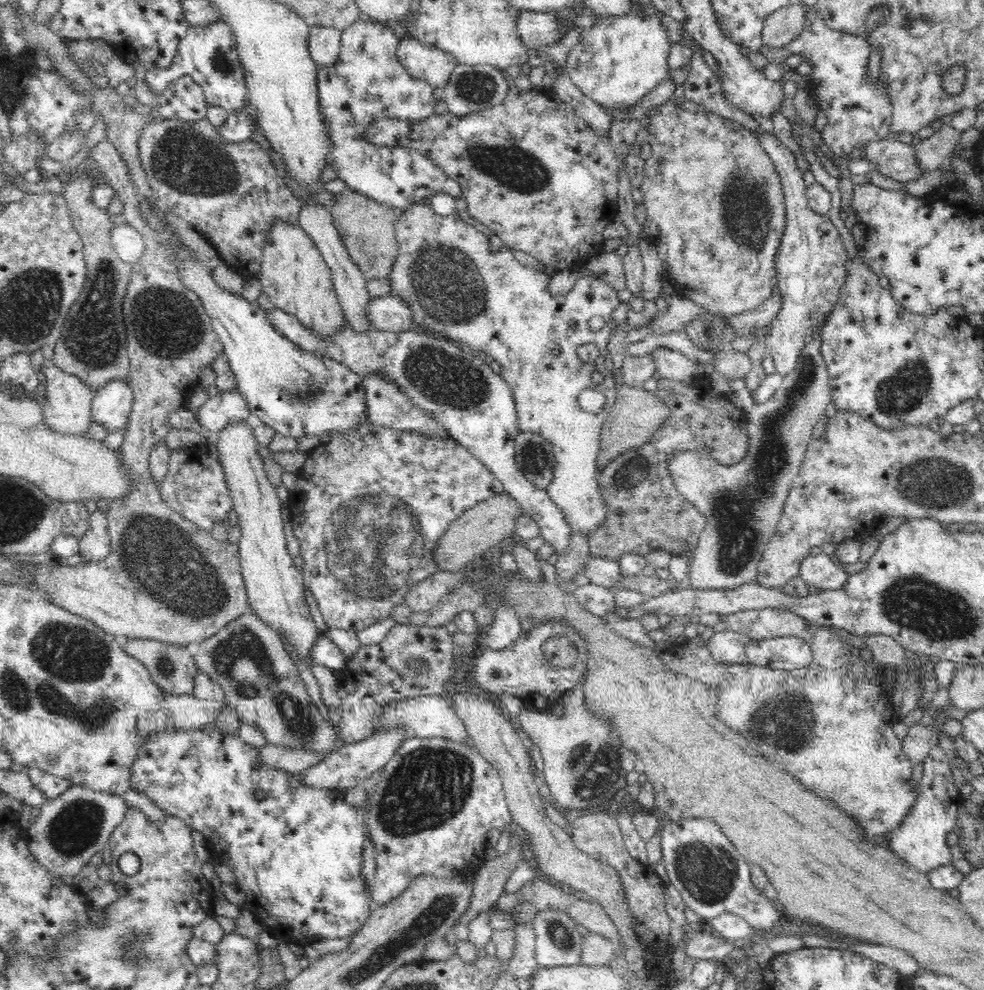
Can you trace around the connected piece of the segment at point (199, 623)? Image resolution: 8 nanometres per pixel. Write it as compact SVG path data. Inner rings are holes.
M105 139L99 142L93 149L91 149L90 153L93 162L97 164L97 167L100 168L100 171L102 171L102 175L104 175L104 177L107 179L107 184L112 186L117 191L118 199L120 199L122 202L123 212L121 214L120 220L126 222L128 225L132 226L132 228L135 228L139 234L144 237L144 243L146 243L144 256L142 256L140 260L137 260L133 264L132 278L128 284L126 296L124 296L124 300L122 302L123 318L126 327L127 338L126 348L128 351L128 357L130 357L130 372L128 376L128 383L132 387L134 393L134 402L132 402L132 410L130 412L130 416L125 428L127 431L124 436L122 446L119 448L119 454L121 454L123 461L122 467L128 471L128 477L130 477L132 488L130 488L130 494L128 494L128 496L124 496L122 500L108 500L107 502L109 508L106 510L106 521L108 521L108 533L110 533L110 545L112 545L112 548L110 548L110 554L106 556L104 560L90 562L82 561L78 562L78 564L74 566L66 565L63 562L60 562L60 566L54 566L52 564L43 563L40 559L40 561L37 561L33 564L22 564L22 568L18 568L18 573L22 573L26 579L32 579L29 588L32 588L32 590L35 588L37 592L44 594L48 599L50 599L50 602L54 603L54 605L66 609L73 615L82 616L92 621L94 624L96 624L96 626L108 632L108 634L114 636L126 636L130 639L144 638L148 640L159 640L160 642L167 642L168 644L175 644L176 646L186 647L188 644L192 644L192 642L200 644L203 640L206 640L206 638L210 638L210 636L214 636L216 632L222 630L226 624L230 624L232 620L236 620L238 616L246 614L249 602L246 585L244 584L244 577L242 576L240 566L238 543L232 543L228 541L228 539L225 541L216 541L210 531L197 527L196 524L187 521L184 519L184 517L182 517L182 515L179 515L175 510L172 510L172 508L170 508L161 499L160 489L158 489L156 482L152 480L149 469L149 457L152 447L157 442L164 440L166 434L174 429L170 423L170 420L168 419L168 414L170 414L170 412L176 412L176 410L187 408L189 405L188 399L192 396L194 390L199 388L198 384L200 384L200 382L198 382L198 376L200 376L200 370L214 362L218 356L224 356L224 349L222 348L220 338L218 338L216 331L214 331L210 316L208 316L206 310L202 306L200 297L198 297L198 295L194 293L192 289L188 289L188 287L182 283L180 275L178 275L178 263L176 262L178 262L179 256L177 256L177 250L175 250L175 246L169 242L169 234L167 234L166 231L158 231L154 225L149 224L149 218L145 215L145 212L143 212L143 207L141 207L142 198L138 194L138 191L135 189L134 185L132 185L126 163L122 160L122 157L120 156L118 150L116 150L116 147L108 139Z

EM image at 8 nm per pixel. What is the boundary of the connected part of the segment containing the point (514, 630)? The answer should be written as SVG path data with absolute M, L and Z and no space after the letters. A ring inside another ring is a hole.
M504 603L494 607L493 621L482 632L479 647L500 651L511 647L521 635L521 623L514 607L504 605Z

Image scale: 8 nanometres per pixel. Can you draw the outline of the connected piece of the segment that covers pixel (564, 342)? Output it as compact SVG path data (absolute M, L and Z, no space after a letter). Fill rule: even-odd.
M413 205L404 211L405 212L396 222L395 236L399 248L398 257L396 262L394 262L392 272L390 272L390 276L388 276L387 279L388 287L390 287L390 292L388 292L388 294L402 297L402 299L408 303L411 310L414 312L415 327L417 327L417 330L422 330L442 338L450 339L455 343L460 343L470 351L478 352L488 360L496 360L501 364L500 375L504 377L506 383L510 385L512 393L514 393L516 415L518 415L518 431L538 433L540 436L548 439L550 444L552 444L552 451L554 451L556 464L554 464L554 478L552 478L552 482L550 482L548 488L546 488L547 493L554 503L558 505L558 508L562 509L566 522L570 525L571 534L576 534L577 532L578 534L589 535L590 532L594 532L594 530L606 520L606 512L608 512L606 499L604 499L604 495L602 495L600 489L598 489L598 476L600 470L598 470L597 461L602 424L604 424L604 420L606 420L608 413L612 410L612 405L615 403L617 397L617 384L611 373L604 366L604 360L610 357L610 353L608 353L608 340L610 340L610 336L612 336L612 331L616 331L619 328L619 323L612 318L612 313L618 308L618 304L621 303L618 298L618 291L615 291L608 283L604 282L604 279L602 278L581 276L576 281L574 288L572 288L568 294L554 296L548 290L551 279L549 275L537 271L535 267L520 264L513 256L512 249L508 248L506 245L496 243L494 239L485 236L481 231L476 230L474 226L463 222L456 214L440 216L432 210L430 205ZM595 316L600 316L605 321L604 327L601 330L598 330L598 332L592 332L588 325L590 319ZM573 321L576 324L575 327L571 326ZM588 343L597 343L597 347L600 349L600 356L598 356L596 360L592 360L592 362L582 362L578 356L577 350L580 345ZM596 370L606 376L601 384L596 384L591 379L592 373L596 372ZM584 388L593 388L594 390L598 390L598 392L603 392L605 394L606 404L600 412L586 412L586 410L582 410L582 407L578 405L578 394L580 394Z

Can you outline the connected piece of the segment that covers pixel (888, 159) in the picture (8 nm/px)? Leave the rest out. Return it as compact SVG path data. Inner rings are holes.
M892 136L877 141L868 141L863 146L865 159L876 164L883 175L900 183L907 183L922 177L913 145L898 141Z

